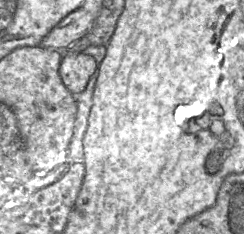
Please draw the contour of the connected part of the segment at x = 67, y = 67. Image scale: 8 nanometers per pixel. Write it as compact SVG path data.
M91 55L64 56L60 75L75 98L84 95L93 76L98 78L99 65Z

